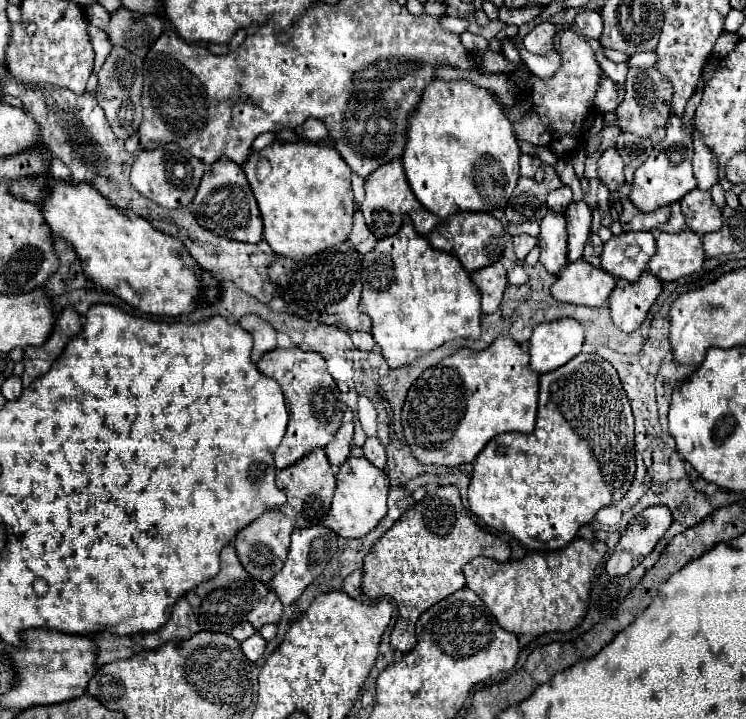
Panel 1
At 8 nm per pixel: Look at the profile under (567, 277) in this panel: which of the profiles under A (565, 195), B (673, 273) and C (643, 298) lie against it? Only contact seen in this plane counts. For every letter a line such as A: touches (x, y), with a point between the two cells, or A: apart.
A: apart
B: apart
C: touches (612, 290)

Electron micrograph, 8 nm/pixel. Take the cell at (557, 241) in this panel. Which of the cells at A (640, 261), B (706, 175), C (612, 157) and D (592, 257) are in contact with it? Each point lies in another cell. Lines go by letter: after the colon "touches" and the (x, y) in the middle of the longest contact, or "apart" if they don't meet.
A: apart
B: apart
C: apart
D: apart

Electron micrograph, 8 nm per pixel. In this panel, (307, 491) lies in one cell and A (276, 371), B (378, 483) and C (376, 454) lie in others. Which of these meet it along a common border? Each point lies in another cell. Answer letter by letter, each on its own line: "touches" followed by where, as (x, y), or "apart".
A: touches (300, 458)
B: touches (332, 496)
C: apart

